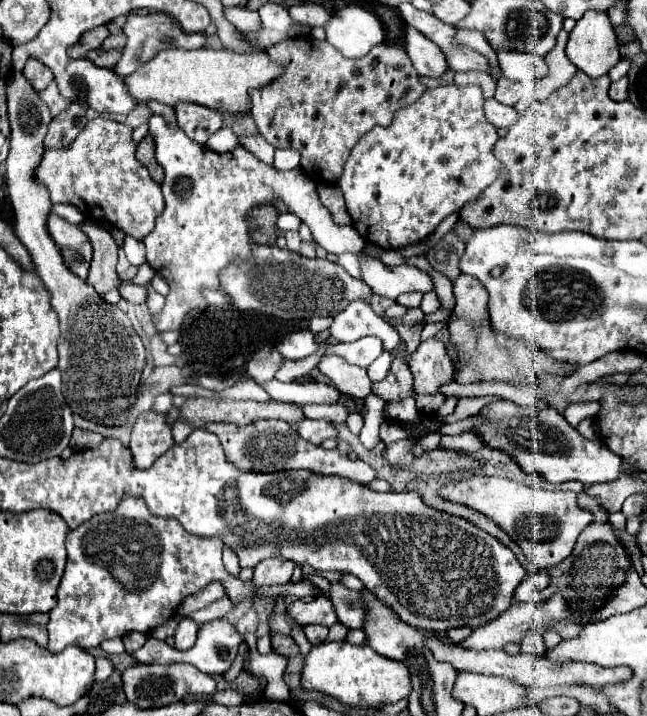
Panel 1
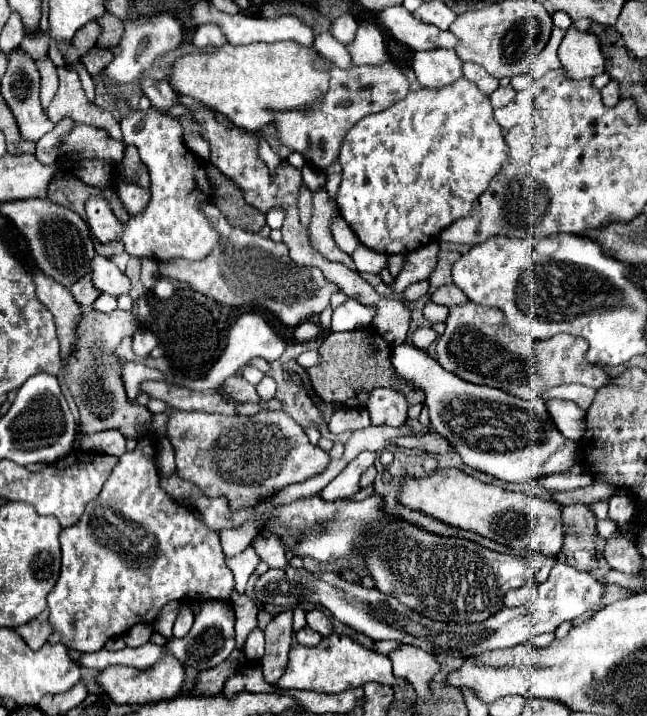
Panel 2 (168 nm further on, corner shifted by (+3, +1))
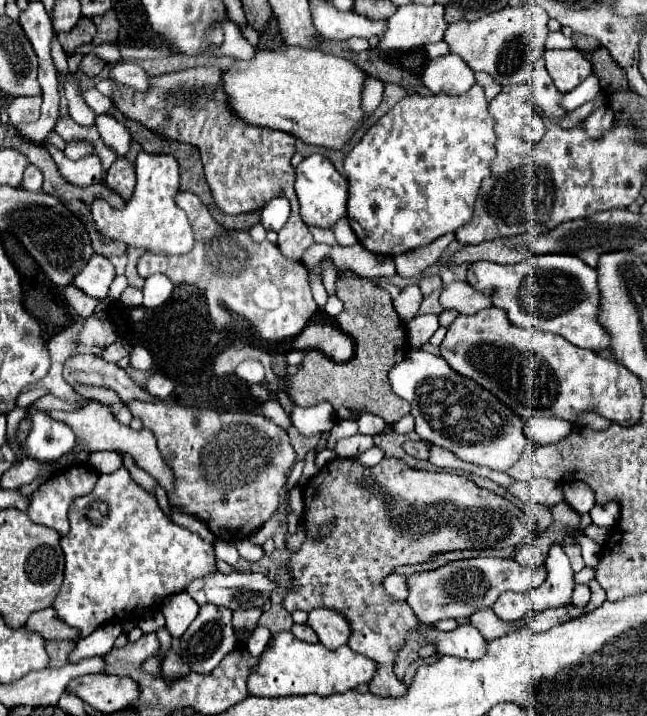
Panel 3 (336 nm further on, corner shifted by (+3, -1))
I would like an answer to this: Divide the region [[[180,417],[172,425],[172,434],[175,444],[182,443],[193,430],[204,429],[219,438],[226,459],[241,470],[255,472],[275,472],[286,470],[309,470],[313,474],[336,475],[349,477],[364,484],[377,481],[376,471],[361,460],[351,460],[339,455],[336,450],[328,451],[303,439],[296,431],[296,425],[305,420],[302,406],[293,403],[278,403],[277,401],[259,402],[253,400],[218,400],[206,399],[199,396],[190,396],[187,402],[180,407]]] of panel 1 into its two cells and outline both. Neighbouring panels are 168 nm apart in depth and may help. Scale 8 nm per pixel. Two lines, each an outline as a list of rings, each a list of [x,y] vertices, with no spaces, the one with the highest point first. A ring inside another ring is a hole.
[[[190,396],[188,401],[180,407],[180,411],[180,417],[172,425],[175,444],[182,443],[193,430],[203,429],[208,423],[224,422],[244,426],[261,419],[280,419],[286,421],[291,427],[296,428],[300,421],[305,420],[302,406],[294,405],[293,403],[278,403],[272,400],[266,402],[253,400],[233,401]]]
[[[261,419],[244,426],[224,422],[208,423],[203,429],[217,435],[226,459],[241,470],[255,472],[309,470],[313,474],[349,477],[364,484],[377,481],[376,471],[368,462],[351,460],[339,455],[336,450],[328,451],[322,446],[313,445],[303,439],[296,428],[280,419]]]

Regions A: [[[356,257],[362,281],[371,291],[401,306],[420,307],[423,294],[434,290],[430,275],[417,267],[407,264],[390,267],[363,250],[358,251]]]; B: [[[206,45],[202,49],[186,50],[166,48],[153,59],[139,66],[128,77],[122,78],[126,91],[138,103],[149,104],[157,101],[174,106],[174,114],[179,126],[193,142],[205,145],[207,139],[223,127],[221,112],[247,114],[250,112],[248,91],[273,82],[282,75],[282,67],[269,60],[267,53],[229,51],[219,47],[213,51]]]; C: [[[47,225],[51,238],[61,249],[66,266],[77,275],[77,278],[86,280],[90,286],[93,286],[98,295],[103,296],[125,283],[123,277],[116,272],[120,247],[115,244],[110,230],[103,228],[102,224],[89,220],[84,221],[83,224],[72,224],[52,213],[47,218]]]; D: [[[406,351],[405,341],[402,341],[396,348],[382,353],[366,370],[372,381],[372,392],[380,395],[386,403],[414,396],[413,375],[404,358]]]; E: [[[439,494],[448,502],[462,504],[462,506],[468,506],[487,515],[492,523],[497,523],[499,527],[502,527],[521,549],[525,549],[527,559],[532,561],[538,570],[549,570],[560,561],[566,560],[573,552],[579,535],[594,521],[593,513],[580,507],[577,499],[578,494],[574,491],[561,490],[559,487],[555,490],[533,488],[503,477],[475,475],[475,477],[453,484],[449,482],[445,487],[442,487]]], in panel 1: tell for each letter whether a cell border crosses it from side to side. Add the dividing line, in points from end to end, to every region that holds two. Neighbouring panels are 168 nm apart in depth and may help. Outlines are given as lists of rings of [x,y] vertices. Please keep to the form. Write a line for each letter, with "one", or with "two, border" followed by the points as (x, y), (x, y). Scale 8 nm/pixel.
A: two, border (422, 294), (417, 290), (408, 291), (400, 294), (396, 300)
B: two, border (173, 105), (176, 102), (183, 101), (197, 102), (220, 112)
C: two, border (80, 224), (80, 228), (90, 241), (92, 248), (86, 280)
D: two, border (387, 352), (391, 358), (388, 370), (382, 379), (372, 383)
E: one

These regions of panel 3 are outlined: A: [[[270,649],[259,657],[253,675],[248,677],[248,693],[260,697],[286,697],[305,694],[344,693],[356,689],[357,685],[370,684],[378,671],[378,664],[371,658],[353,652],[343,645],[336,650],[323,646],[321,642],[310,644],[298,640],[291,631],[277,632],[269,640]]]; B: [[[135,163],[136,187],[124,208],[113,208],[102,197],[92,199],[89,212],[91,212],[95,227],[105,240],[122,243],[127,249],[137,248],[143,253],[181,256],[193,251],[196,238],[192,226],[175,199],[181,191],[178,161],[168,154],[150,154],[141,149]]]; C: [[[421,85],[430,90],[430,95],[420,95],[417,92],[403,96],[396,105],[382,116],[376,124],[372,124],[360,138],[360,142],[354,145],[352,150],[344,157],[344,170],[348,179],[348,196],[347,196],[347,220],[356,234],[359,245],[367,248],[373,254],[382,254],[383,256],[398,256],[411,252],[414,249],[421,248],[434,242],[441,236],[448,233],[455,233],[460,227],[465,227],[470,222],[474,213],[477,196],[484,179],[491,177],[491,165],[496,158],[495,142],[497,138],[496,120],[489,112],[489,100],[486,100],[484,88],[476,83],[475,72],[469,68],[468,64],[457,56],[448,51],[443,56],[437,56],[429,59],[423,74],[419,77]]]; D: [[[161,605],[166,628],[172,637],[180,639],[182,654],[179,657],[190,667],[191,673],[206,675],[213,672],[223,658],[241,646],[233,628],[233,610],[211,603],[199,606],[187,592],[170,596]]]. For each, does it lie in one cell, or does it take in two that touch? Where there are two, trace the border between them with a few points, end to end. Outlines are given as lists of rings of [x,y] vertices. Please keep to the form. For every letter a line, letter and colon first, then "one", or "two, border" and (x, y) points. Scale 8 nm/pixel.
A: one
B: one
C: two, border (475, 83), (466, 91), (458, 94), (430, 93)
D: two, border (199, 606), (194, 619), (178, 638)

